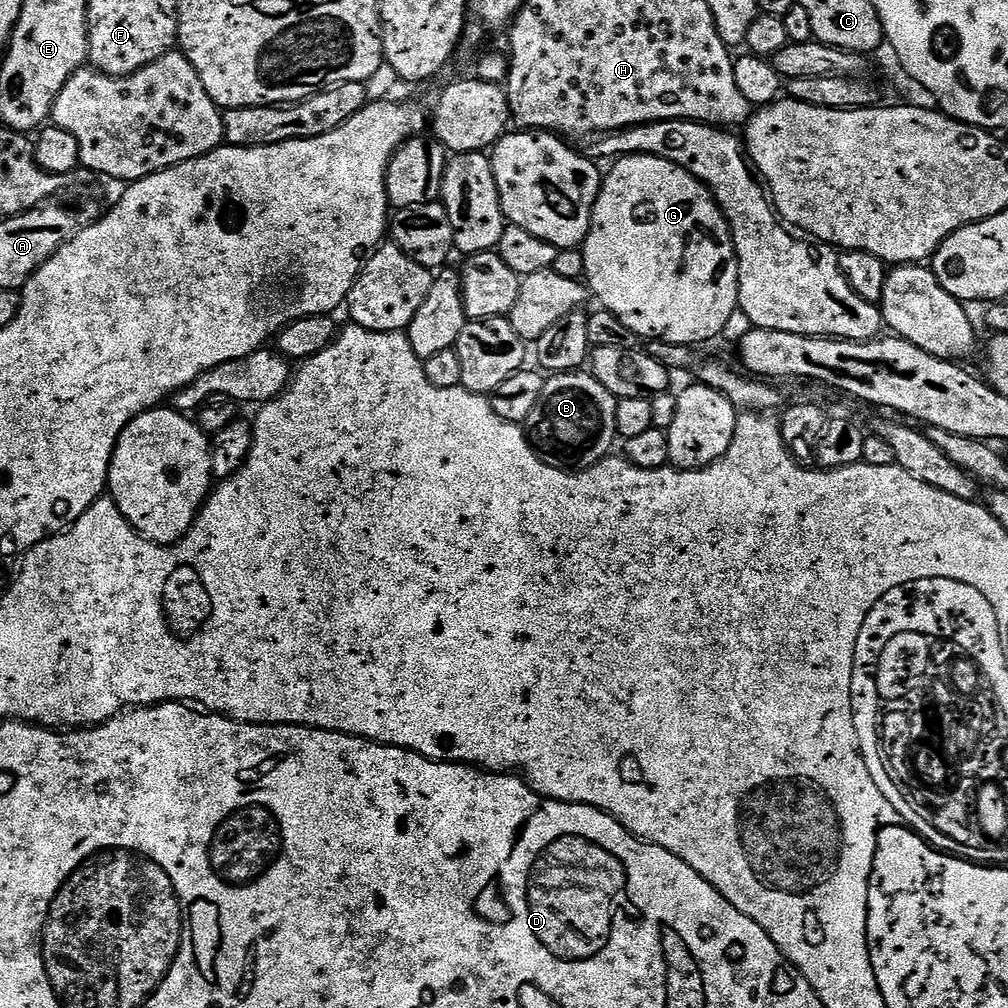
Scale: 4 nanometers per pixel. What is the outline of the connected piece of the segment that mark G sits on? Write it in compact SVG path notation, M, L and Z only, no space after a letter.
M621 156L611 165L612 168L603 177L600 193L596 199L596 205L592 211L592 224L588 227L588 236L584 239L582 251L586 258L586 270L584 280L590 289L591 295L600 299L599 307L605 312L614 314L638 338L645 336L645 341L662 340L665 344L687 344L697 346L707 340L719 337L723 333L726 321L730 314L738 310L740 303L740 287L738 286L738 262L734 242L730 234L730 226L722 214L722 210L712 197L712 191L703 184L694 174L682 170L674 162L666 162L666 158L654 158L653 156Z

